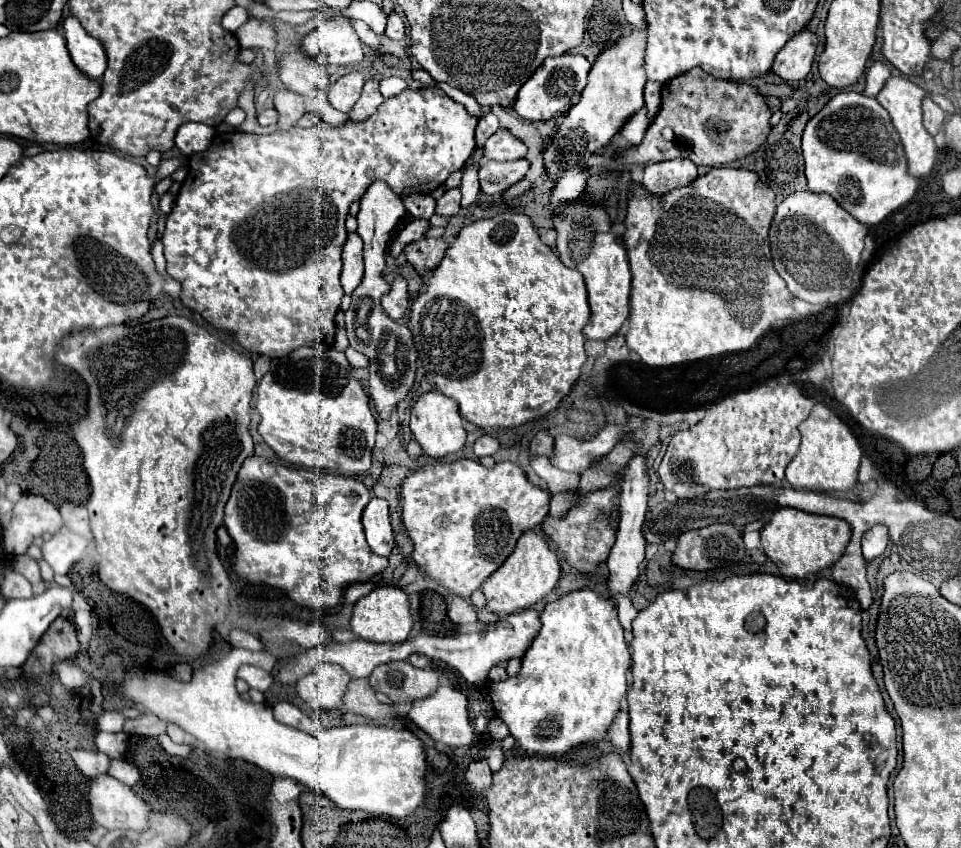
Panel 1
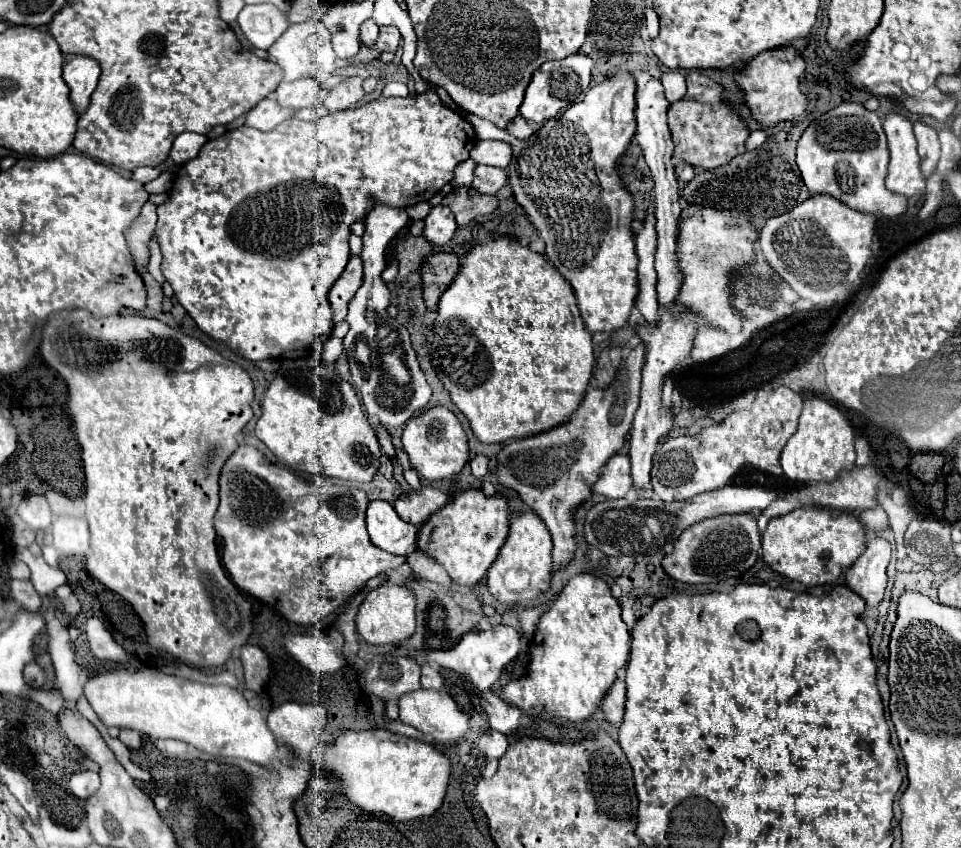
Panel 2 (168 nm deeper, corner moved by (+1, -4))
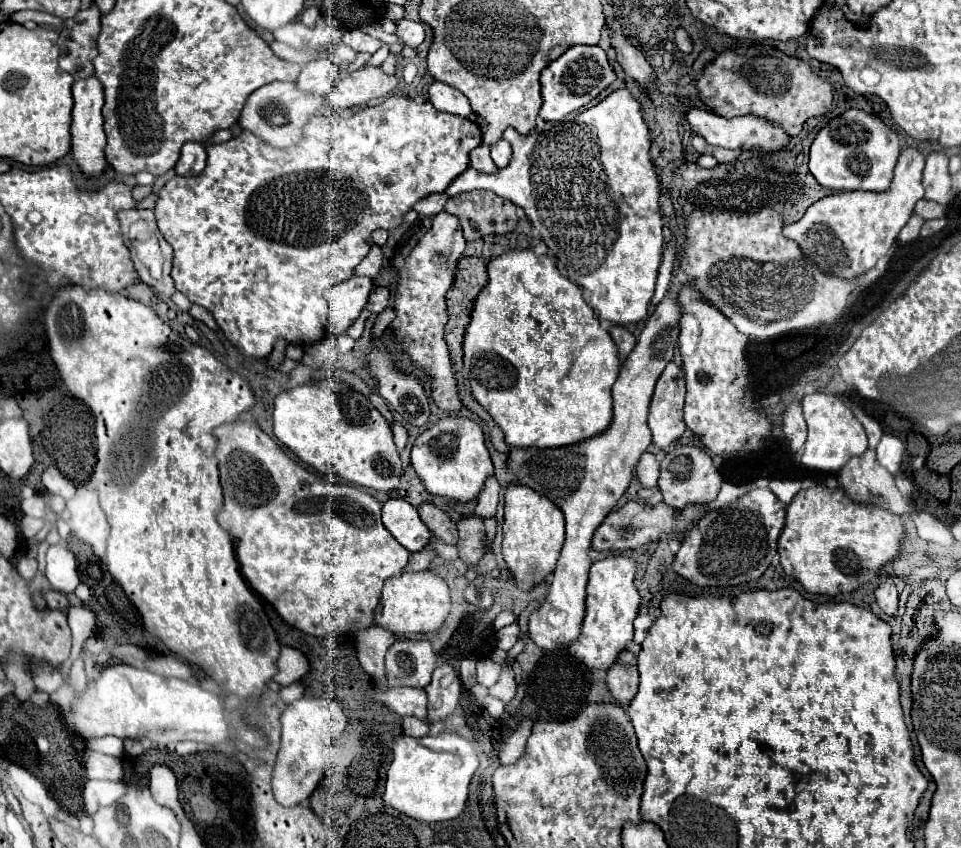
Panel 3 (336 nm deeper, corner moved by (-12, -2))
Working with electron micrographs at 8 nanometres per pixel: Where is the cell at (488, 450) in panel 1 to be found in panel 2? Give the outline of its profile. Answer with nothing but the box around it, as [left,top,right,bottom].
[470,455,488,479]

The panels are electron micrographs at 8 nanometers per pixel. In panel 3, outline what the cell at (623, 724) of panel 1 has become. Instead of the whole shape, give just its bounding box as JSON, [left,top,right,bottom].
[607,651,639,707]

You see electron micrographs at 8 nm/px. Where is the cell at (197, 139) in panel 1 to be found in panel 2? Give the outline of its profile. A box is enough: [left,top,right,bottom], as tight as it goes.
[170,133,208,165]

